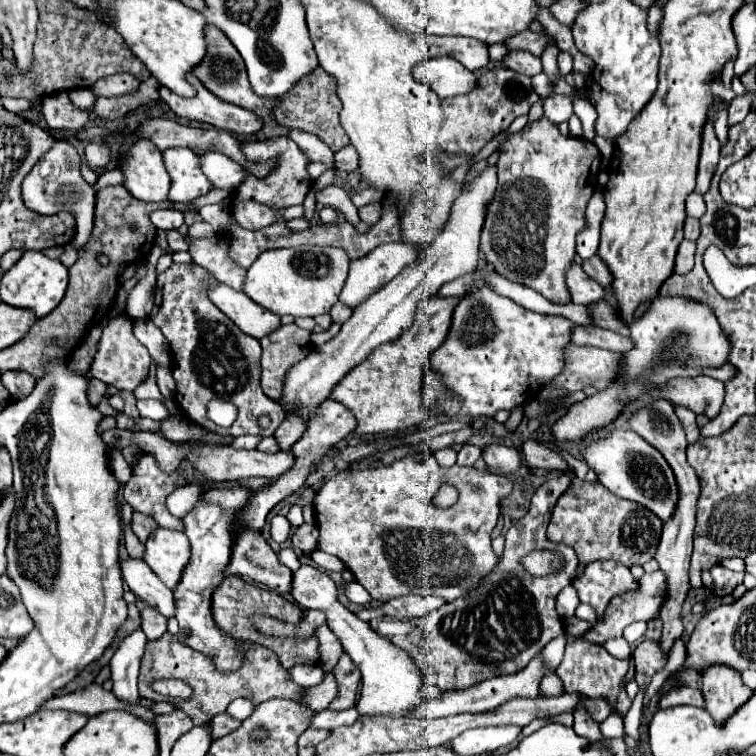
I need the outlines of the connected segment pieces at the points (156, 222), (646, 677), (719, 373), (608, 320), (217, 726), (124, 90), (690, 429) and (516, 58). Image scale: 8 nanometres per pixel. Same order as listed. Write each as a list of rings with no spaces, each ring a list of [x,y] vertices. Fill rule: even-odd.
[[[165,208],[165,210],[153,210],[151,212],[151,222],[155,228],[159,230],[179,230],[183,226],[183,212],[179,210],[171,210],[171,208]]]
[[[643,640],[633,652],[633,660],[635,660],[637,684],[647,692],[653,674],[657,674],[661,668],[665,668],[667,654],[663,654],[663,650],[659,650],[659,642]]]
[[[725,364],[725,366],[717,368],[717,370],[707,370],[707,374],[705,374],[705,376],[711,376],[711,378],[717,378],[717,380],[721,380],[721,382],[727,382],[727,380],[735,378],[735,374],[737,374],[735,366],[729,366],[729,364]]]
[[[595,302],[589,308],[589,316],[591,320],[601,326],[601,328],[607,328],[607,330],[613,330],[613,332],[619,332],[623,336],[629,336],[629,326],[623,324],[619,318],[617,318],[617,312],[615,312],[615,306],[609,304],[609,302]]]
[[[225,712],[223,714],[217,714],[213,720],[211,720],[211,728],[213,728],[213,738],[221,738],[233,730],[237,730],[241,726],[239,720],[227,716]]]
[[[115,74],[115,76],[107,76],[101,78],[99,82],[95,82],[95,96],[123,96],[123,94],[131,94],[139,88],[139,80],[131,74]]]
[[[677,406],[677,408],[675,408],[675,414],[677,414],[677,418],[679,418],[683,430],[687,432],[687,442],[693,444],[693,442],[699,438],[699,426],[697,426],[697,422],[695,422],[695,412],[693,412],[693,410],[687,410],[687,408],[683,408],[683,406]]]
[[[525,50],[507,52],[503,58],[503,66],[517,70],[517,72],[523,72],[523,74],[529,74],[529,76],[535,76],[541,72],[541,60],[533,54],[527,54]]]

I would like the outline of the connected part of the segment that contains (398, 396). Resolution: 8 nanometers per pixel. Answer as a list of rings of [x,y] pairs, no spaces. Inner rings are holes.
[[[431,296],[421,300],[417,304],[413,326],[407,328],[395,342],[387,342],[375,348],[343,378],[343,382],[335,386],[331,398],[353,410],[357,418],[357,434],[397,432],[421,424],[427,418],[427,408],[421,398],[421,380],[429,362],[429,352],[433,352],[447,336],[455,304],[457,298]]]

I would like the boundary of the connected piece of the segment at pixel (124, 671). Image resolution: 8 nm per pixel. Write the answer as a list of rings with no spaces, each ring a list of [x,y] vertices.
[[[135,630],[121,642],[109,664],[113,694],[129,706],[139,706],[141,696],[137,690],[137,674],[139,674],[139,660],[143,656],[145,642],[147,638],[143,630]]]

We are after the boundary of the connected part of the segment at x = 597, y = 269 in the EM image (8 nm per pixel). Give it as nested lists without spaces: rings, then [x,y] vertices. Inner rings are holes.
[[[591,256],[591,258],[583,260],[583,270],[589,278],[595,278],[595,282],[599,282],[603,288],[607,288],[611,284],[611,272],[607,270],[607,266],[603,264],[601,258]]]

